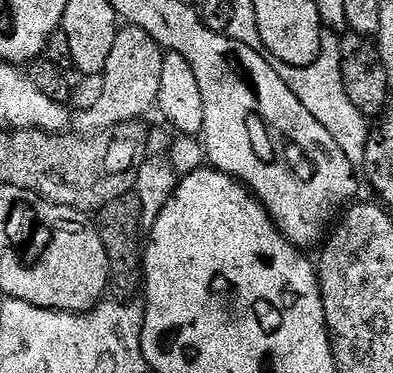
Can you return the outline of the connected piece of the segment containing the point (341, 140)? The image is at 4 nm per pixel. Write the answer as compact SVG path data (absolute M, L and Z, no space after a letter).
M319 63L307 66L284 66L281 71L283 81L297 95L305 109L333 135L351 165L364 166L369 131L365 126L363 112L349 99L347 92L339 89L340 80L336 76L330 77L321 66L322 64Z

